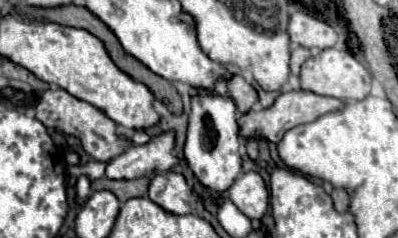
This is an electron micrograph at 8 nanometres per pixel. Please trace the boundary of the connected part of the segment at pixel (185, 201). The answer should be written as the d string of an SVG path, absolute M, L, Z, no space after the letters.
M169 172L157 174L149 184L149 198L171 214L195 214L203 212L203 202L187 186L183 174Z

